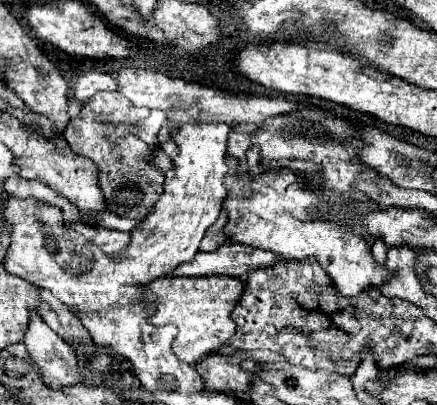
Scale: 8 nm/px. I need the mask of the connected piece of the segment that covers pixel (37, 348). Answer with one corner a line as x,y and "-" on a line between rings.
32,312
24,344
44,374
44,384
50,388
66,388
80,382
78,374
84,372
84,364
78,354
54,330
50,330
36,312

